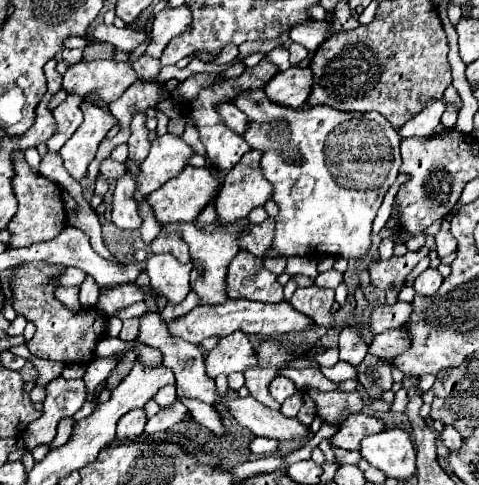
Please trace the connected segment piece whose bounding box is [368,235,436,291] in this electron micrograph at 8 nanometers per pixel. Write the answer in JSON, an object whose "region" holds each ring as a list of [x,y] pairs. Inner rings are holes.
{"region":[[[426,235],[426,245],[422,249],[408,251],[406,255],[401,257],[392,256],[388,261],[372,263],[368,267],[370,277],[372,277],[372,285],[382,291],[390,291],[390,289],[400,291],[406,285],[406,277],[412,273],[412,269],[418,265],[418,261],[430,253],[434,241],[436,239],[432,235]]]}

